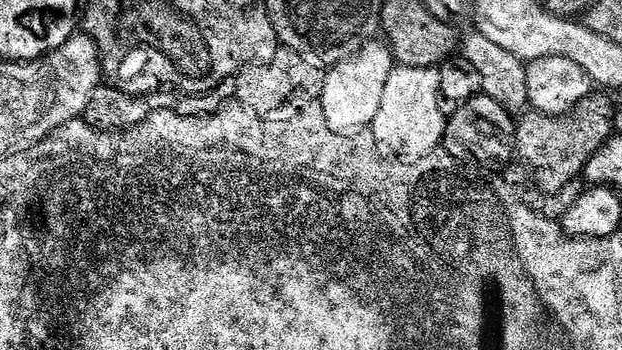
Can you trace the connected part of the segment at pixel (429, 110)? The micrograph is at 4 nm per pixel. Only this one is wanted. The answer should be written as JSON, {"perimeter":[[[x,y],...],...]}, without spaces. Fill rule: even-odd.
{"perimeter":[[[401,65],[395,69],[392,75],[384,78],[384,94],[370,124],[370,133],[377,141],[387,140],[384,148],[396,157],[393,159],[427,159],[444,141],[446,113],[440,92],[440,70],[430,66],[414,68]]]}

